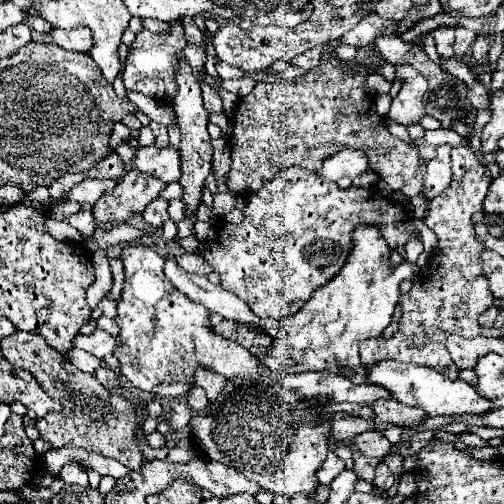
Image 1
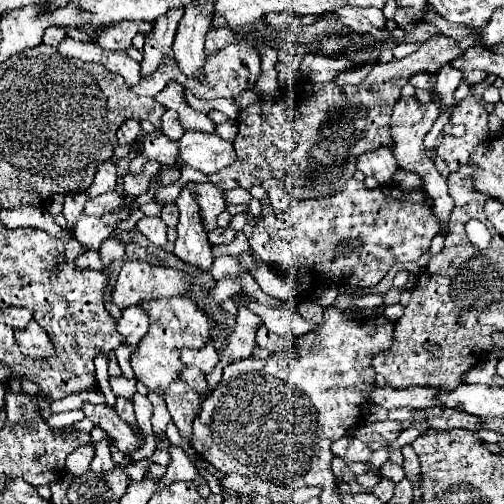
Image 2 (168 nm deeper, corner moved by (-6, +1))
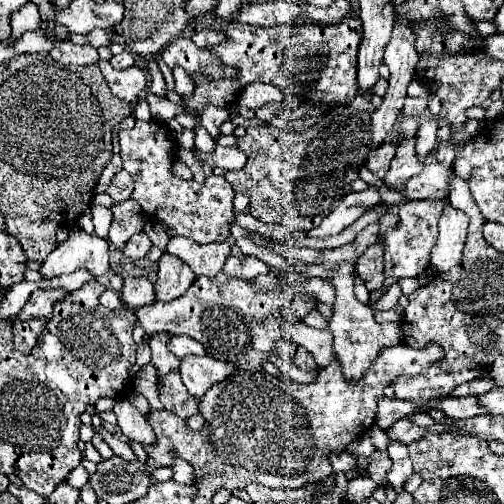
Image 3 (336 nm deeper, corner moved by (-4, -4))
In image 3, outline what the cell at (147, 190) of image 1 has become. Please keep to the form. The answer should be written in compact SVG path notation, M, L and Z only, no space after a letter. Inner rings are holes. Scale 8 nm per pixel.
M78 230L70 234L66 242L58 244L58 248L52 254L48 254L38 272L46 280L50 280L80 268L88 270L96 278L108 272L110 270L108 241L98 238L96 234L90 236L84 230Z

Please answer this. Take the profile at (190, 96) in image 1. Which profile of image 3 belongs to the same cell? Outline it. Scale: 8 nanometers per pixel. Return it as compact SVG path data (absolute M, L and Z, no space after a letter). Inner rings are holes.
M172 254L162 256L158 264L158 278L154 282L156 302L170 302L180 298L192 286L194 278L196 274L180 258Z

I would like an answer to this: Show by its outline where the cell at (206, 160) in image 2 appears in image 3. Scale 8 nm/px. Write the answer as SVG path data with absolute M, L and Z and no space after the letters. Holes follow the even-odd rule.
M216 146L214 154L204 154L204 152L200 152L198 148L196 148L194 152L196 152L196 156L200 156L206 164L210 164L210 166L222 166L222 168L226 168L226 170L242 170L244 164L246 164L246 160L248 160L248 156L246 156L238 146L230 146L230 148L226 148L226 146Z

